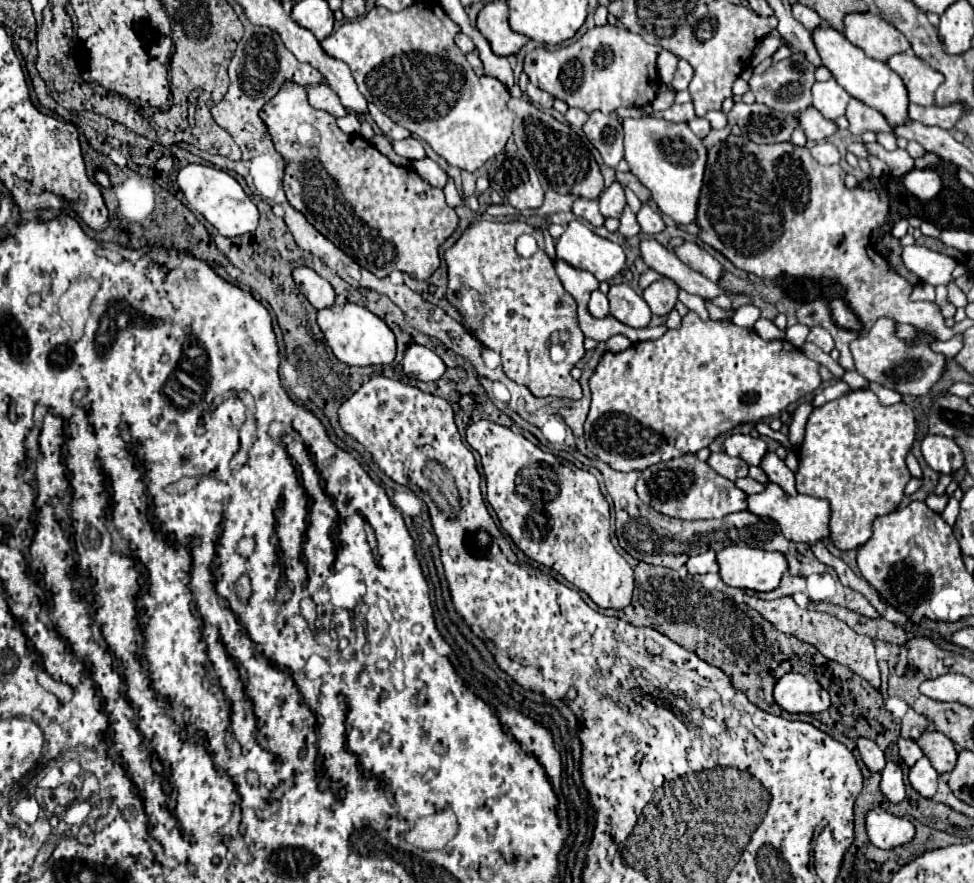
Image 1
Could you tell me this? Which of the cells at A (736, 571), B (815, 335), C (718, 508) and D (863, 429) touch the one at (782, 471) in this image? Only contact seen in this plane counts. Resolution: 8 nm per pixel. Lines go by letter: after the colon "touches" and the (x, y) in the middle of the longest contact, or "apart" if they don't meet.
A: apart
B: apart
C: apart
D: touches (794, 483)

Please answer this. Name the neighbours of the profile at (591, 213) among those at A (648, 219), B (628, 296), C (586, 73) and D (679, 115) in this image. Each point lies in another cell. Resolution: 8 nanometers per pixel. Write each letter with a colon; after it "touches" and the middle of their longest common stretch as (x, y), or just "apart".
A: apart
B: apart
C: apart
D: apart

